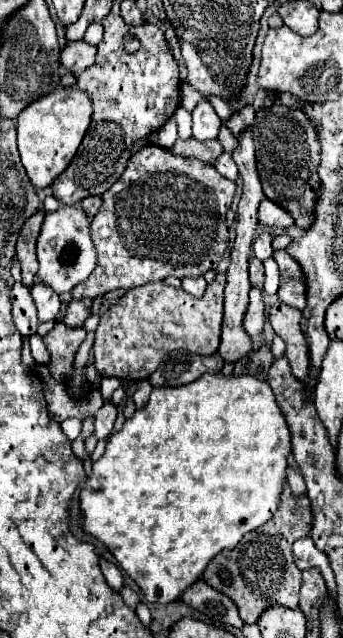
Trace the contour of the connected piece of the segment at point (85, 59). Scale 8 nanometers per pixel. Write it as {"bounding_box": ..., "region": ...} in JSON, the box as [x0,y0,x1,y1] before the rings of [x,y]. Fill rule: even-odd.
{"bounding_box":[60,40,96,76],"region":[[[84,40],[80,42],[70,42],[62,54],[60,54],[60,62],[62,66],[72,72],[74,76],[78,76],[80,72],[84,72],[88,66],[94,64],[94,58],[96,58],[96,48],[86,44]]]}

